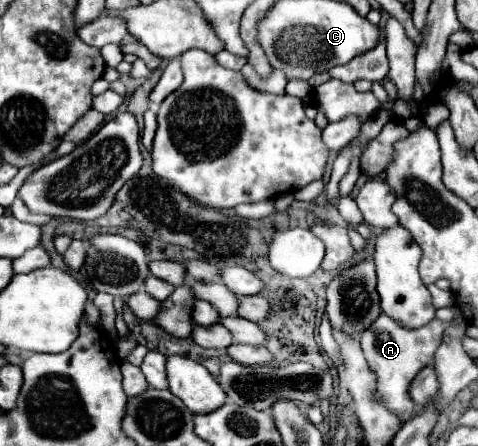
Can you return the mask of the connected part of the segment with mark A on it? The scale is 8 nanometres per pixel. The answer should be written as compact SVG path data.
M379 315L379 319L375 319L375 323L371 323L371 327L367 331L363 331L363 335L361 335L363 355L365 355L371 371L377 377L373 397L381 405L385 405L391 413L395 413L401 423L407 423L409 419L419 415L413 399L409 399L409 385L415 379L415 375L433 361L435 351L443 337L443 329L445 329L445 323L439 319L433 319L431 323L427 323L421 329L407 331L407 329L401 329L387 315Z

